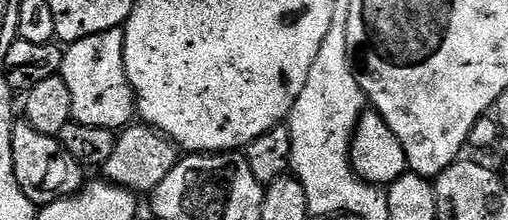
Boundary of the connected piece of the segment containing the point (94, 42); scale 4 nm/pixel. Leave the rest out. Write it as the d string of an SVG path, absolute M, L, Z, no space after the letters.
M112 28L103 34L91 34L64 49L59 75L71 90L73 120L83 126L103 126L124 130L134 123L137 97L125 69L125 30Z

